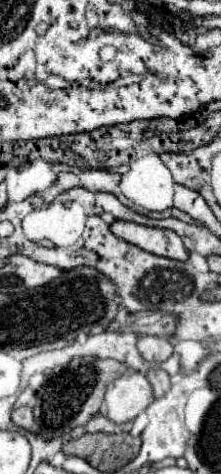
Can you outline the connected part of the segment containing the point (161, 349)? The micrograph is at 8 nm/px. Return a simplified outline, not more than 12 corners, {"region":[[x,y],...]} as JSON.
{"region":[[141,336],[137,350],[147,362],[173,354],[169,338]]}

